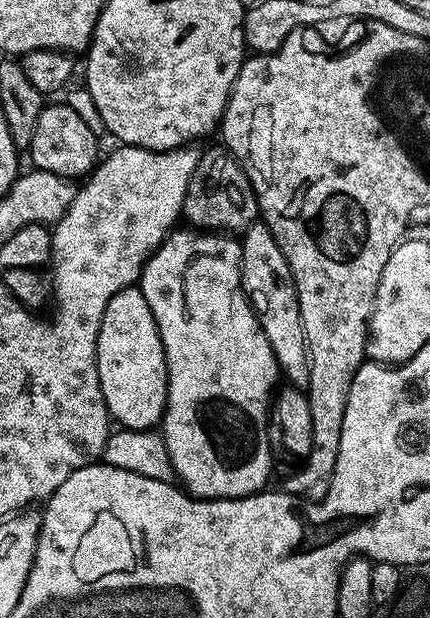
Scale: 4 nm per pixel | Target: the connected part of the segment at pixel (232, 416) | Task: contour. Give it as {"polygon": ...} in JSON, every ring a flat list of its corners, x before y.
{"polygon":[[179,227,167,234,166,241,143,264,143,273,137,282,137,287,145,295,145,303,149,303,149,311,153,311,153,319,157,323,157,331,161,335,161,343,167,360,167,405,163,408,161,422,163,442,169,451,169,459,172,467,175,468,178,484,191,496,201,497,205,501,247,497,250,493,260,492,266,486,263,484,271,477,273,437,272,434,271,437,267,434,267,425,269,429,269,406,272,404,273,390,276,388,277,370,275,356,269,347,269,339,265,339,265,331,261,331,255,312,252,311,251,304,247,302,247,296,243,294,242,256,243,246,234,236,220,235,215,231,196,231,191,227]]}

